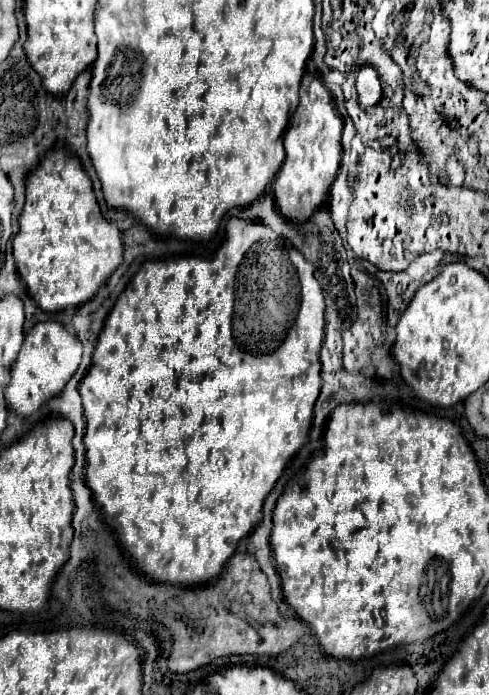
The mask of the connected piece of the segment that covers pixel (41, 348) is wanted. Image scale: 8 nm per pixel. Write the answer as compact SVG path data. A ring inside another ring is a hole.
M38 322L36 326L32 326L24 338L24 344L18 352L18 358L14 360L14 368L10 368L10 382L6 384L8 408L16 410L20 416L30 416L34 410L38 410L38 406L42 402L60 394L60 390L66 386L66 382L76 372L80 358L82 358L82 342L76 336L72 336L62 322Z

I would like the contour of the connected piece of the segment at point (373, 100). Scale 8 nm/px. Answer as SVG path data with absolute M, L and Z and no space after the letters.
M362 64L358 68L356 86L358 86L358 96L360 96L362 108L370 108L370 106L378 104L378 100L382 98L382 80L378 76L378 70L372 64Z

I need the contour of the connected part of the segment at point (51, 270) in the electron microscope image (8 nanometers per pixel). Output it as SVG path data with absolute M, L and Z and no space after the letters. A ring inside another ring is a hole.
M64 148L46 152L38 166L26 176L26 206L18 220L18 226L20 230L12 242L16 268L26 282L34 302L46 312L56 312L66 306L88 302L96 294L96 290L110 278L114 268L122 262L122 232L114 222L102 216L92 190L92 182L82 162Z

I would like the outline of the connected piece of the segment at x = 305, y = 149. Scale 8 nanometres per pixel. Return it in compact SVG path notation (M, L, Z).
M306 72L300 84L300 104L294 116L290 118L288 130L284 134L286 158L272 184L274 202L288 220L306 222L312 216L314 208L326 202L328 190L340 168L342 126L344 122L334 104L332 94L322 84L318 74Z

